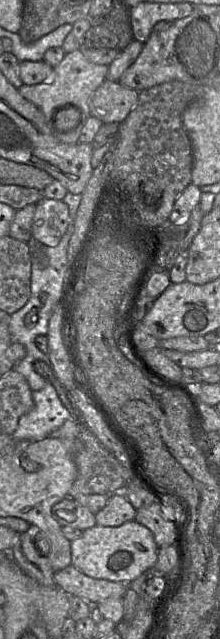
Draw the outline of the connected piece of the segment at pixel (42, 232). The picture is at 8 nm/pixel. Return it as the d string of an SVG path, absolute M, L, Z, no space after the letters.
M43 197L38 201L32 222L32 237L50 247L59 244L69 224L69 207L63 200Z

